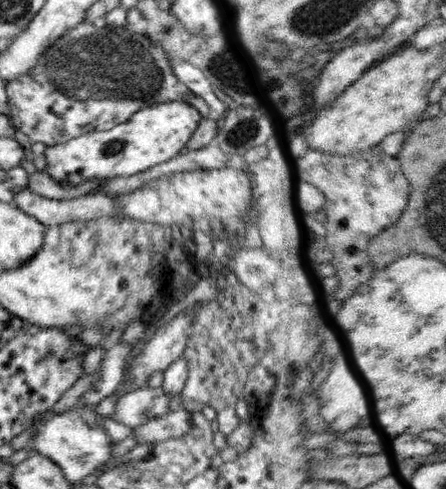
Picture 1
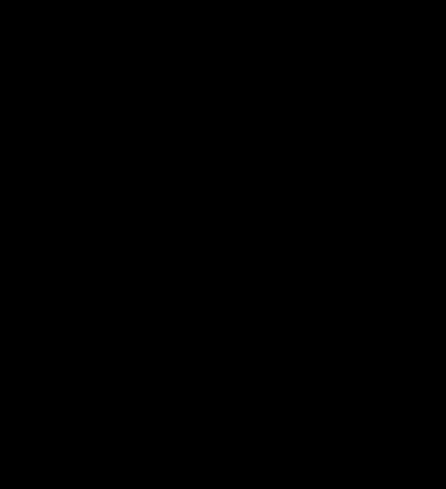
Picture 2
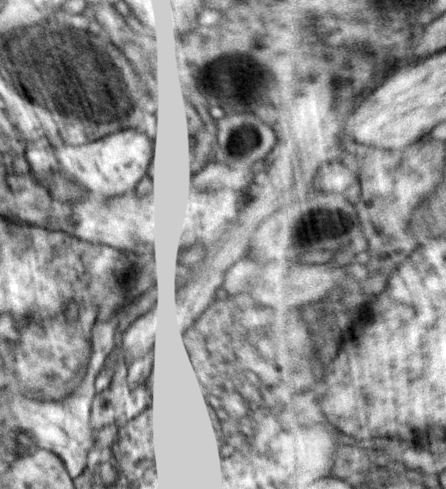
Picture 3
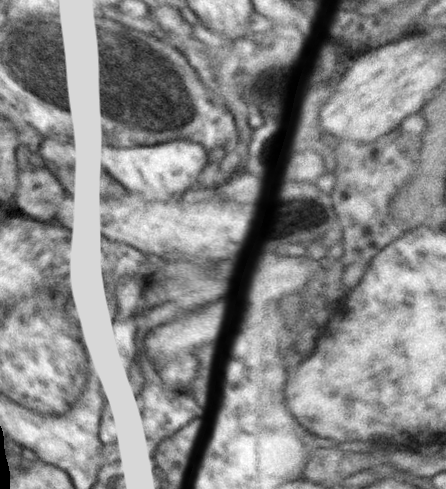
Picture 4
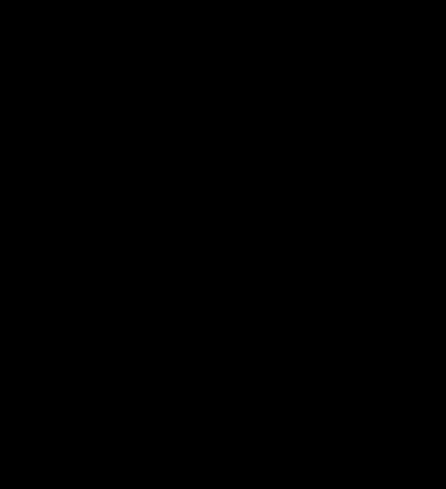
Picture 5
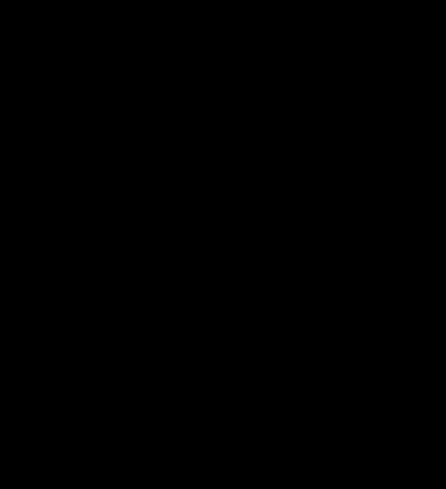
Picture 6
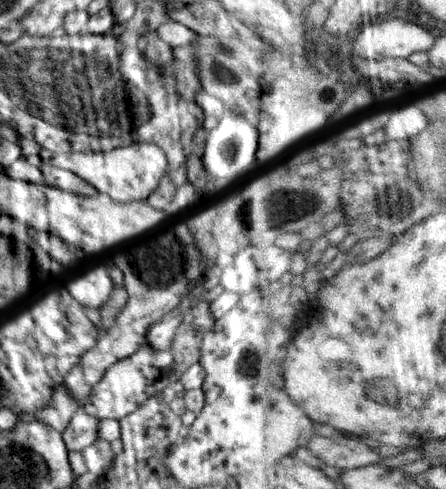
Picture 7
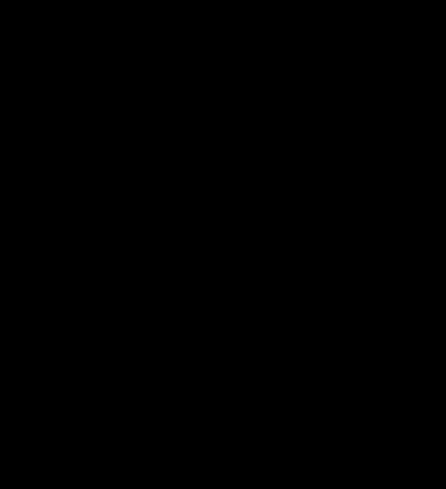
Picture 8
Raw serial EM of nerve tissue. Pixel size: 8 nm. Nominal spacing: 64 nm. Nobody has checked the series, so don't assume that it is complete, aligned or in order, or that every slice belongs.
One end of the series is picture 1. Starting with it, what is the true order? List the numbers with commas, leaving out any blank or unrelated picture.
1, 3, 4, 7

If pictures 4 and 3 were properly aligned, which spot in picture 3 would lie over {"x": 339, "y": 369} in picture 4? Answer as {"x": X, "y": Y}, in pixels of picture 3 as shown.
{"x": 362, "y": 370}

